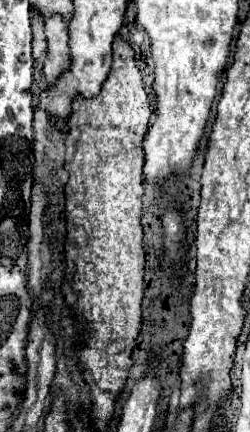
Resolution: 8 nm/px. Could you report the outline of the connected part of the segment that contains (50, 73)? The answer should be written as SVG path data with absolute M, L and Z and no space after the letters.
M60 16L46 20L46 36L48 36L48 54L44 60L44 76L48 86L52 86L72 62L68 48L68 26L60 20Z

